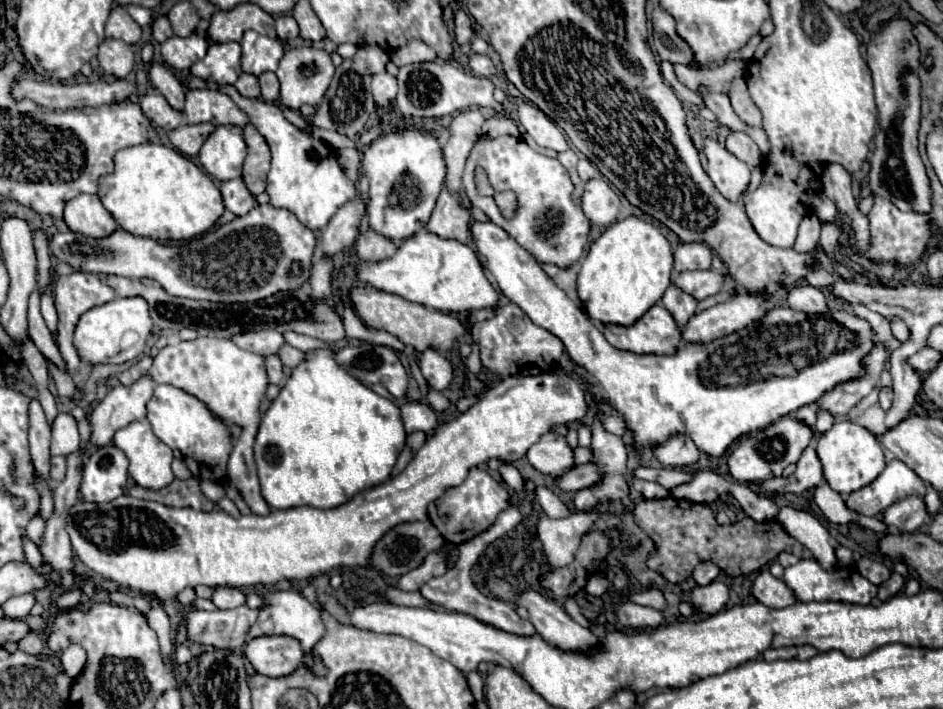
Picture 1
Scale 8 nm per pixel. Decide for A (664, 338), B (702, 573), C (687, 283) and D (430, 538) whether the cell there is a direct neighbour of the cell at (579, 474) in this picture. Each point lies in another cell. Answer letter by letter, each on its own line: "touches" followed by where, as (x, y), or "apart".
A: apart
B: apart
C: apart
D: apart

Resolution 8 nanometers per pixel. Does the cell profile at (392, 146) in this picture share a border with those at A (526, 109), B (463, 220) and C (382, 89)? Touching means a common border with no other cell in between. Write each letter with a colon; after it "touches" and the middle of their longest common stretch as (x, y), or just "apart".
A: apart
B: touches (433, 208)
C: apart

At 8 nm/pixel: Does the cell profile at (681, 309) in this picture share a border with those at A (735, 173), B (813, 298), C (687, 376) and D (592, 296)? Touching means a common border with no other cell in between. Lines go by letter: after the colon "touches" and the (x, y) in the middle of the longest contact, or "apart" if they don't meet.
A: apart
B: apart
C: apart
D: touches (663, 293)

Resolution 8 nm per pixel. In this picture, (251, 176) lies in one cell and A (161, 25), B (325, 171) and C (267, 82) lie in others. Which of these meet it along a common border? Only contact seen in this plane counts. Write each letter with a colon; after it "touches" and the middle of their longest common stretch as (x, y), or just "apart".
A: apart
B: touches (269, 150)
C: apart

